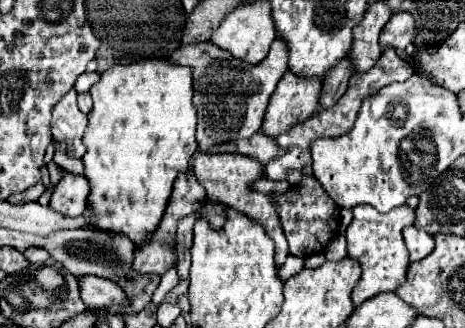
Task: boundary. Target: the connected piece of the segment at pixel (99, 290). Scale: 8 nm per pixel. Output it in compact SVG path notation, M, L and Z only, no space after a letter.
M82 276L80 278L80 296L88 308L108 308L108 306L128 306L128 298L124 290L112 280L104 280L98 276Z

